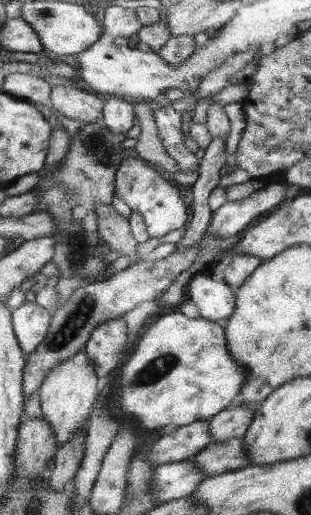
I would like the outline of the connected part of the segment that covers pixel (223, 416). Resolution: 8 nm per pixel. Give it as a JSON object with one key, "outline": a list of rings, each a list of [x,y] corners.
{"outline":[[[237,401],[232,406],[220,411],[216,416],[212,416],[208,420],[210,427],[210,435],[213,442],[225,442],[228,439],[243,437],[246,430],[252,422],[254,411],[248,410],[248,405],[240,405]]]}

